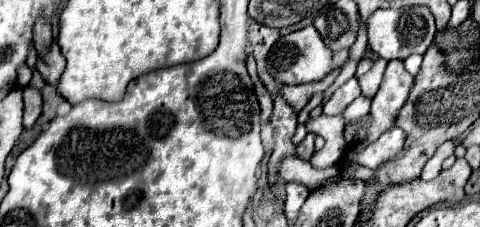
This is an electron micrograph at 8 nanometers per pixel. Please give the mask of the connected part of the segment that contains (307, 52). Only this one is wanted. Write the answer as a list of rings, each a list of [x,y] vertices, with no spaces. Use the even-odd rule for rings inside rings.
[[[307,25],[299,31],[293,31],[285,37],[281,37],[269,51],[267,57],[267,71],[275,77],[275,81],[283,85],[301,85],[301,83],[315,83],[325,79],[329,73],[333,73],[333,53],[329,47],[325,47],[321,35],[313,25]]]

